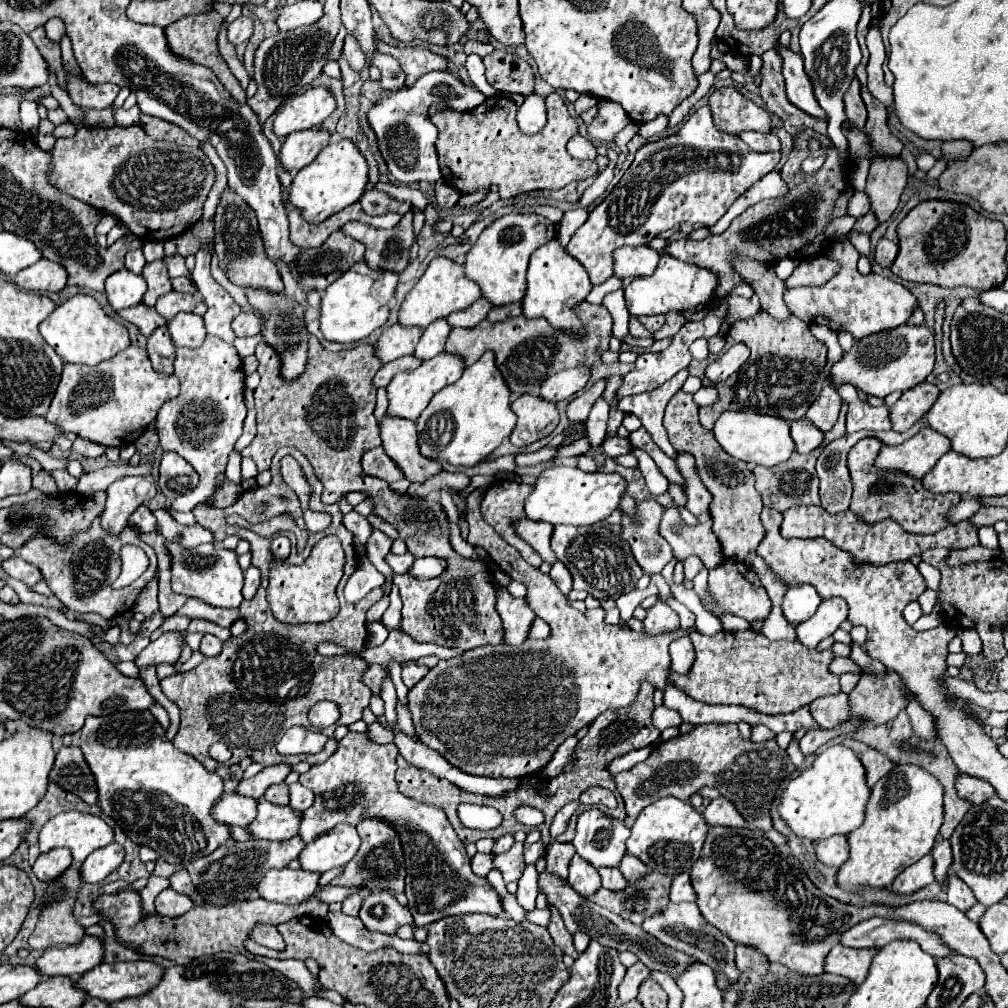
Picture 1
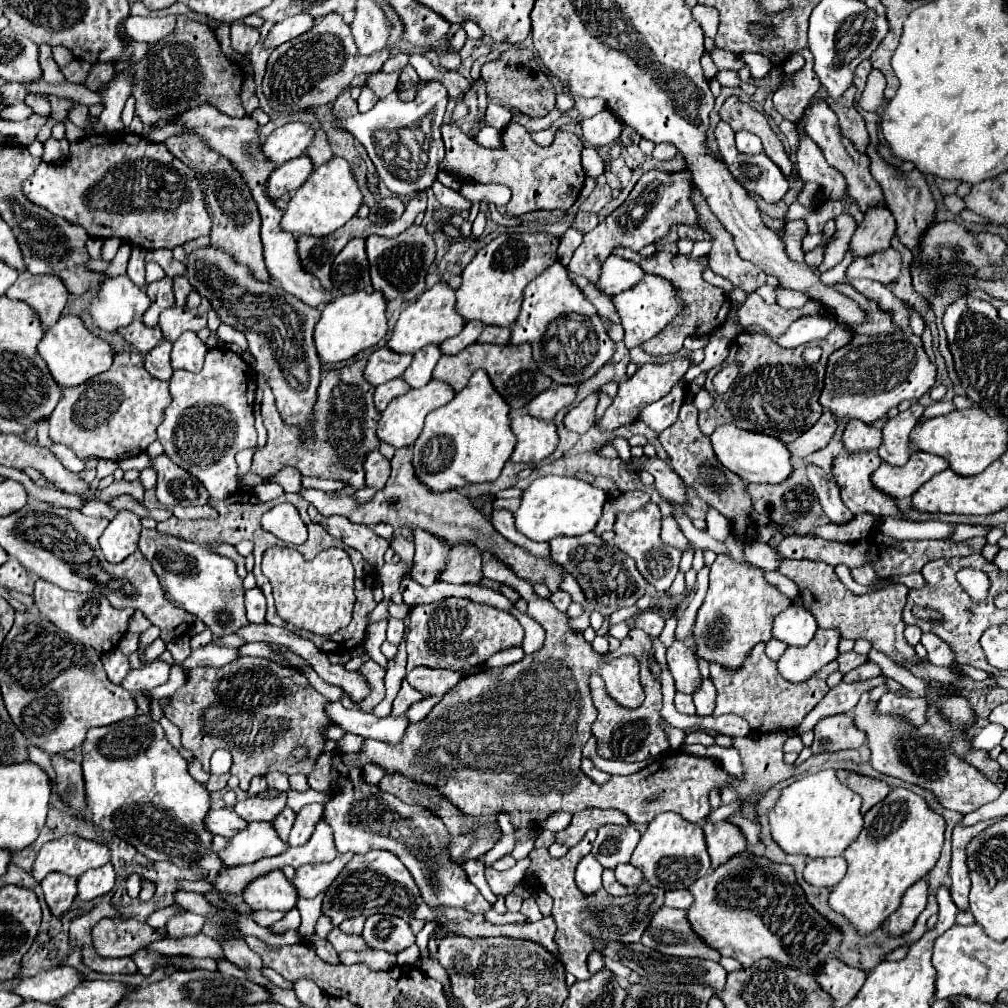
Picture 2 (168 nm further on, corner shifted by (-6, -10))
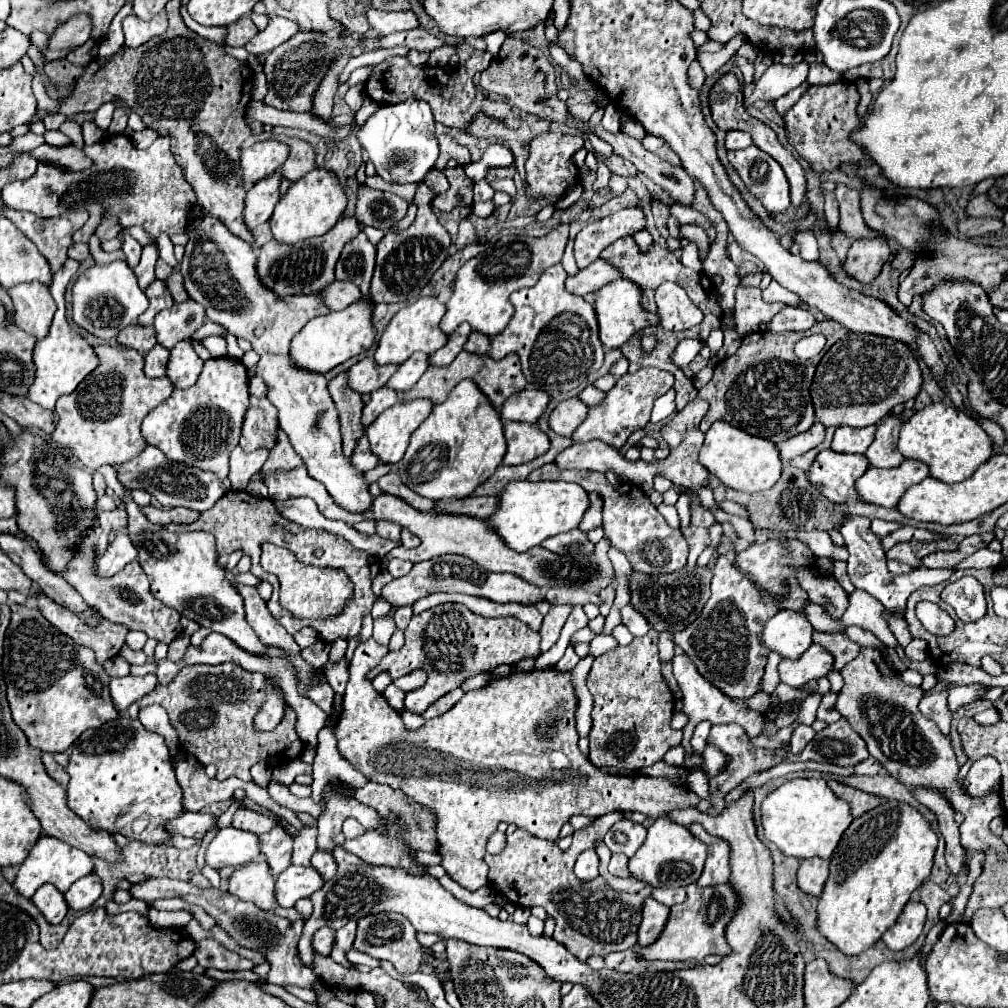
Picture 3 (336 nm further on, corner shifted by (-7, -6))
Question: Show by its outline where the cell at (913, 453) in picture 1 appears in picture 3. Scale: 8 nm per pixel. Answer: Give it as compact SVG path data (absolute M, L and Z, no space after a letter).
M905 460L901 466L889 470L871 466L857 480L857 492L865 502L891 508L899 504L909 486L919 484L925 476L929 476L929 466L919 460Z

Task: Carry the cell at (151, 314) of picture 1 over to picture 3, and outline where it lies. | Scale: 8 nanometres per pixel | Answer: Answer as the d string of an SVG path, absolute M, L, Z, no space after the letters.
M139 324L127 326L125 330L119 332L119 344L127 346L127 348L133 348L139 354L145 354L145 352L149 352L157 344L155 330L139 326Z

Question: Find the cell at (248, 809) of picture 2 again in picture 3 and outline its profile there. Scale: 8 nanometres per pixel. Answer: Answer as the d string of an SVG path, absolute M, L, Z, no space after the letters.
M239 808L233 816L233 826L255 832L255 834L265 834L273 826L279 826L279 822L277 822L277 818L271 818L267 814L261 814L261 812L255 812L249 808Z

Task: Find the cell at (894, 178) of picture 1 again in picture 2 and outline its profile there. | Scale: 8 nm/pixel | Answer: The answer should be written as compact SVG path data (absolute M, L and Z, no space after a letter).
M876 206L876 210L868 210L864 214L862 226L856 228L852 242L850 242L850 252L854 258L876 254L880 250L890 248L890 240L896 232L896 222L886 210L886 206Z

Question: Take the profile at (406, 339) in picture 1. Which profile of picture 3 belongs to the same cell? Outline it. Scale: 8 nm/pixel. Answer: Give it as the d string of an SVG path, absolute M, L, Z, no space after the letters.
M367 356L367 358L359 360L355 366L349 368L349 386L353 386L355 390L359 390L361 394L369 394L369 392L381 388L383 384L387 384L387 380L397 370L399 370L397 364L379 366L375 362L375 358Z

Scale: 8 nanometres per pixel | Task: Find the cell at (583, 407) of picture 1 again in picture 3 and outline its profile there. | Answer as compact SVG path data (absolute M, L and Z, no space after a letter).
M567 398L559 402L559 406L549 416L549 426L553 432L561 436L571 436L577 426L587 418L589 406L579 398Z

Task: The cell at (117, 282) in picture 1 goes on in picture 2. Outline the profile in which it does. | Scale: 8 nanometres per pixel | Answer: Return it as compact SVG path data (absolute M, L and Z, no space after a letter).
M128 276L106 278L96 298L90 300L88 312L96 328L114 332L134 320L142 320L150 306L150 298Z

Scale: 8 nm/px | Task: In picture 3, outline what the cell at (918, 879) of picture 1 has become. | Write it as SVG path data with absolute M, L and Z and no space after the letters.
M917 898L909 900L905 904L903 912L899 914L899 918L895 920L895 924L883 934L885 946L891 950L903 950L903 948L911 946L923 930L925 914L927 914L927 908L921 900L917 900Z

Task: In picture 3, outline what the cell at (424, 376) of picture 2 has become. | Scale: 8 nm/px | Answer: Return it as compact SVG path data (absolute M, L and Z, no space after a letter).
M417 352L417 354L413 354L409 360L405 360L399 366L397 374L391 376L387 386L397 390L397 392L407 392L407 390L411 390L417 384L417 380L423 376L423 372L427 368L429 368L429 354Z

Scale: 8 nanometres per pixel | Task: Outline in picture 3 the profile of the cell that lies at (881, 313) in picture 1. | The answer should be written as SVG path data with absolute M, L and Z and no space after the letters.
M737 288L735 292L735 330L745 336L759 328L761 322L771 320L785 304L767 304L761 300L761 288Z

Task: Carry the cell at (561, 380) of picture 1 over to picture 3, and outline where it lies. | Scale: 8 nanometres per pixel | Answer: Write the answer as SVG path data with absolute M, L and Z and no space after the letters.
M525 388L515 398L509 398L501 408L503 420L517 420L517 422L537 422L541 414L547 410L551 396L545 390Z

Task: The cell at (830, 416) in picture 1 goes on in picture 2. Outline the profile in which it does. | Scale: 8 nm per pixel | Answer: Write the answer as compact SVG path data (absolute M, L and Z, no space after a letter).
M826 410L820 416L820 420L806 434L802 434L796 442L788 444L788 450L794 458L798 458L798 456L804 458L816 450L822 450L834 436L834 430L836 430L836 418Z

